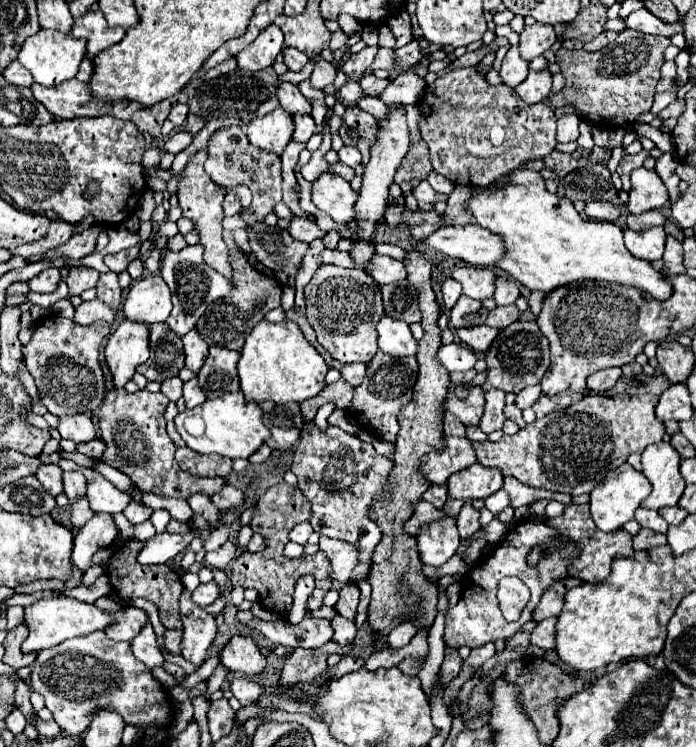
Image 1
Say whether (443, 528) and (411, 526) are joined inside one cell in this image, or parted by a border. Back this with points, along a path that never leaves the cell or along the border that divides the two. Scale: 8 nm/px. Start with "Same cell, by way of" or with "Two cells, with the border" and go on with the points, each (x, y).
Two cells, with the border (415, 537), (420, 527), (423, 527), (426, 523), (429, 522), (436, 522), (438, 519), (441, 519), (443, 517), (443, 514)

